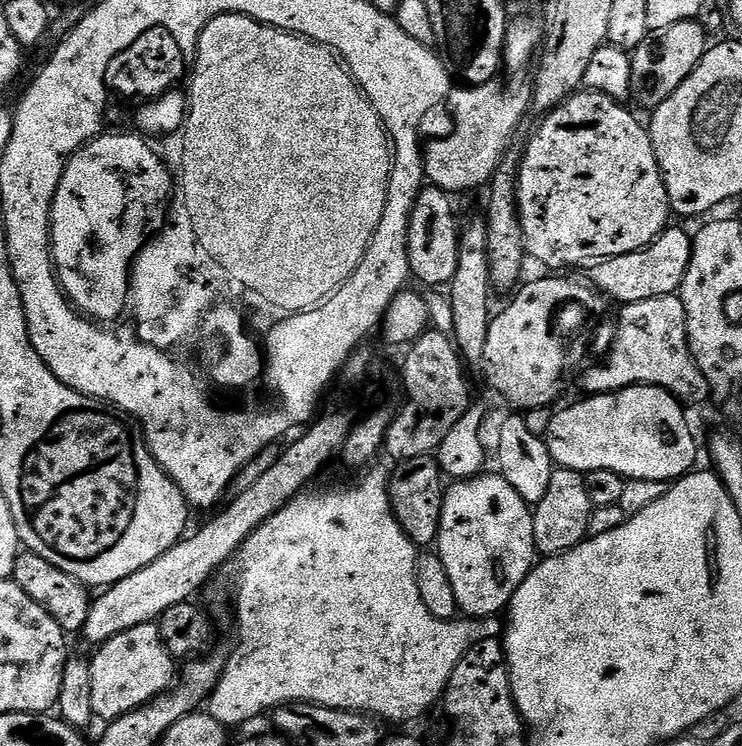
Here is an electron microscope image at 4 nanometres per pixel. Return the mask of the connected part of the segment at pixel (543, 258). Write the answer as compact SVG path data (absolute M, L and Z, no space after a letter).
M581 90L575 96L570 97L565 104L559 104L554 111L547 113L544 120L536 128L536 133L528 140L528 145L522 148L520 166L516 173L516 209L520 212L520 225L524 235L524 251L532 256L540 264L548 268L572 268L575 264L587 265L589 262L609 260L622 254L637 252L647 248L649 244L660 239L665 228L669 227L670 209L668 207L668 195L664 185L664 176L658 166L658 158L654 154L652 139L648 136L647 127L636 121L632 112L624 109L625 105L619 100L610 98L601 92Z

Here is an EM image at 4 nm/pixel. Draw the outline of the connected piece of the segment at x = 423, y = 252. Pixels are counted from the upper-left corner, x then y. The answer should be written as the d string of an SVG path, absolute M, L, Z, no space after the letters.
M425 186L420 189L408 219L408 271L413 281L417 280L425 289L440 288L451 285L458 270L458 242L461 225L456 224L456 212L452 209L453 197L440 188Z

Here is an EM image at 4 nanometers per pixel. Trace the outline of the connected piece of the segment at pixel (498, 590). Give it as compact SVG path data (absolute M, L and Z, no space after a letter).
M481 474L470 480L457 480L447 485L442 502L440 532L434 545L442 566L446 566L450 586L454 586L457 609L468 618L483 618L503 613L511 604L518 586L522 586L522 582L538 563L533 509L504 476L488 475Z

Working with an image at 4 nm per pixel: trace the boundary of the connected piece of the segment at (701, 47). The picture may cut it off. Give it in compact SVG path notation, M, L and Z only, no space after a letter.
M699 19L678 22L678 26L670 26L664 32L655 36L650 34L638 46L635 52L631 53L632 73L630 82L632 83L633 101L637 100L645 110L657 108L698 66L698 62L708 53L710 47L710 36L704 32L704 28Z

